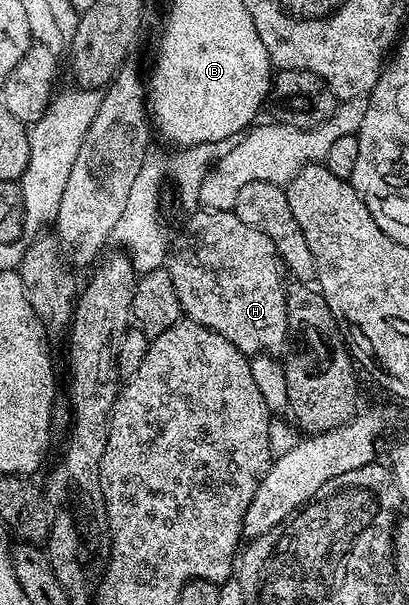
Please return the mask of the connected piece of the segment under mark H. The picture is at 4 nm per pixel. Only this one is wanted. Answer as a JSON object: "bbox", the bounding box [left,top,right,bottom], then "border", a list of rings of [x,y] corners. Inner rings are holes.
{"bbox":[166,208,290,356],"border":[[[196,208],[189,214],[192,215],[189,216],[188,223],[185,224],[184,231],[180,234],[180,239],[177,242],[175,239],[174,245],[171,247],[166,259],[166,269],[170,272],[170,280],[174,280],[174,292],[178,292],[178,300],[180,301],[183,317],[189,322],[197,322],[214,332],[218,332],[222,336],[226,336],[226,340],[230,340],[230,344],[234,344],[243,354],[249,356],[265,352],[277,352],[276,350],[282,349],[284,341],[290,338],[288,313],[286,312],[286,274],[282,269],[282,263],[278,252],[274,248],[274,244],[262,232],[250,228],[250,224],[244,224],[242,220],[238,220],[238,216],[232,210],[205,210],[203,208]]]}

